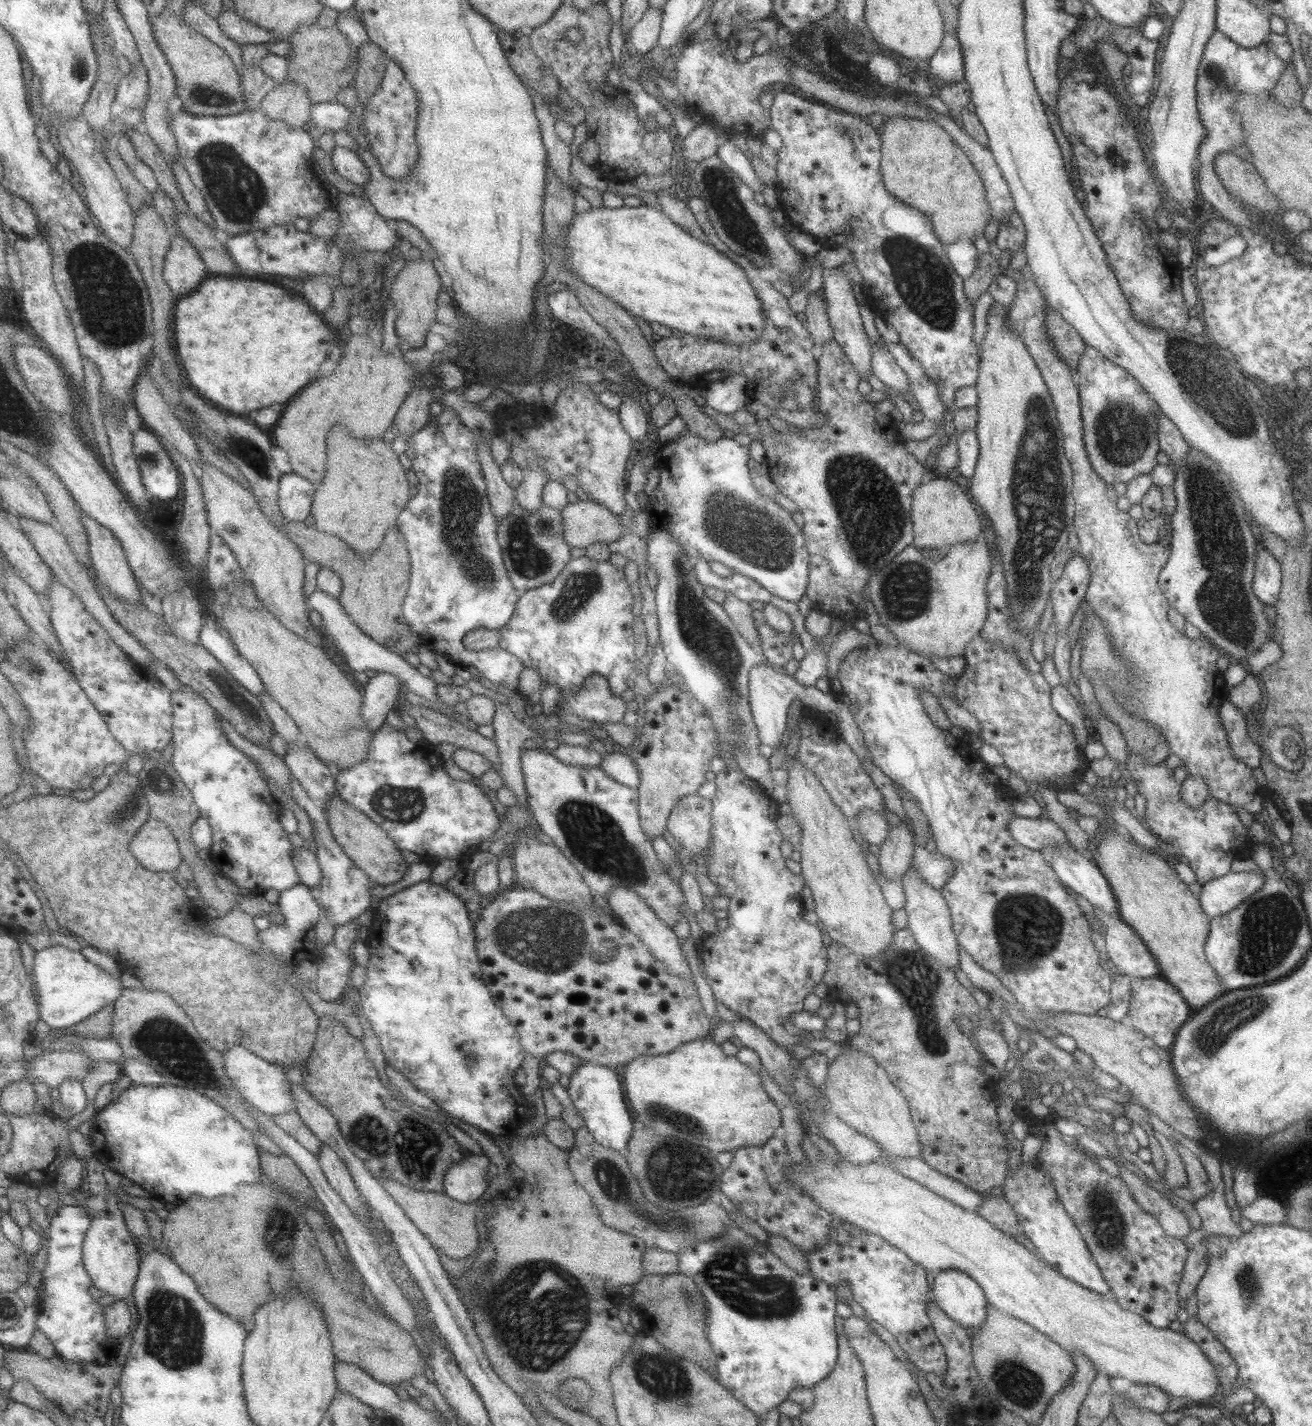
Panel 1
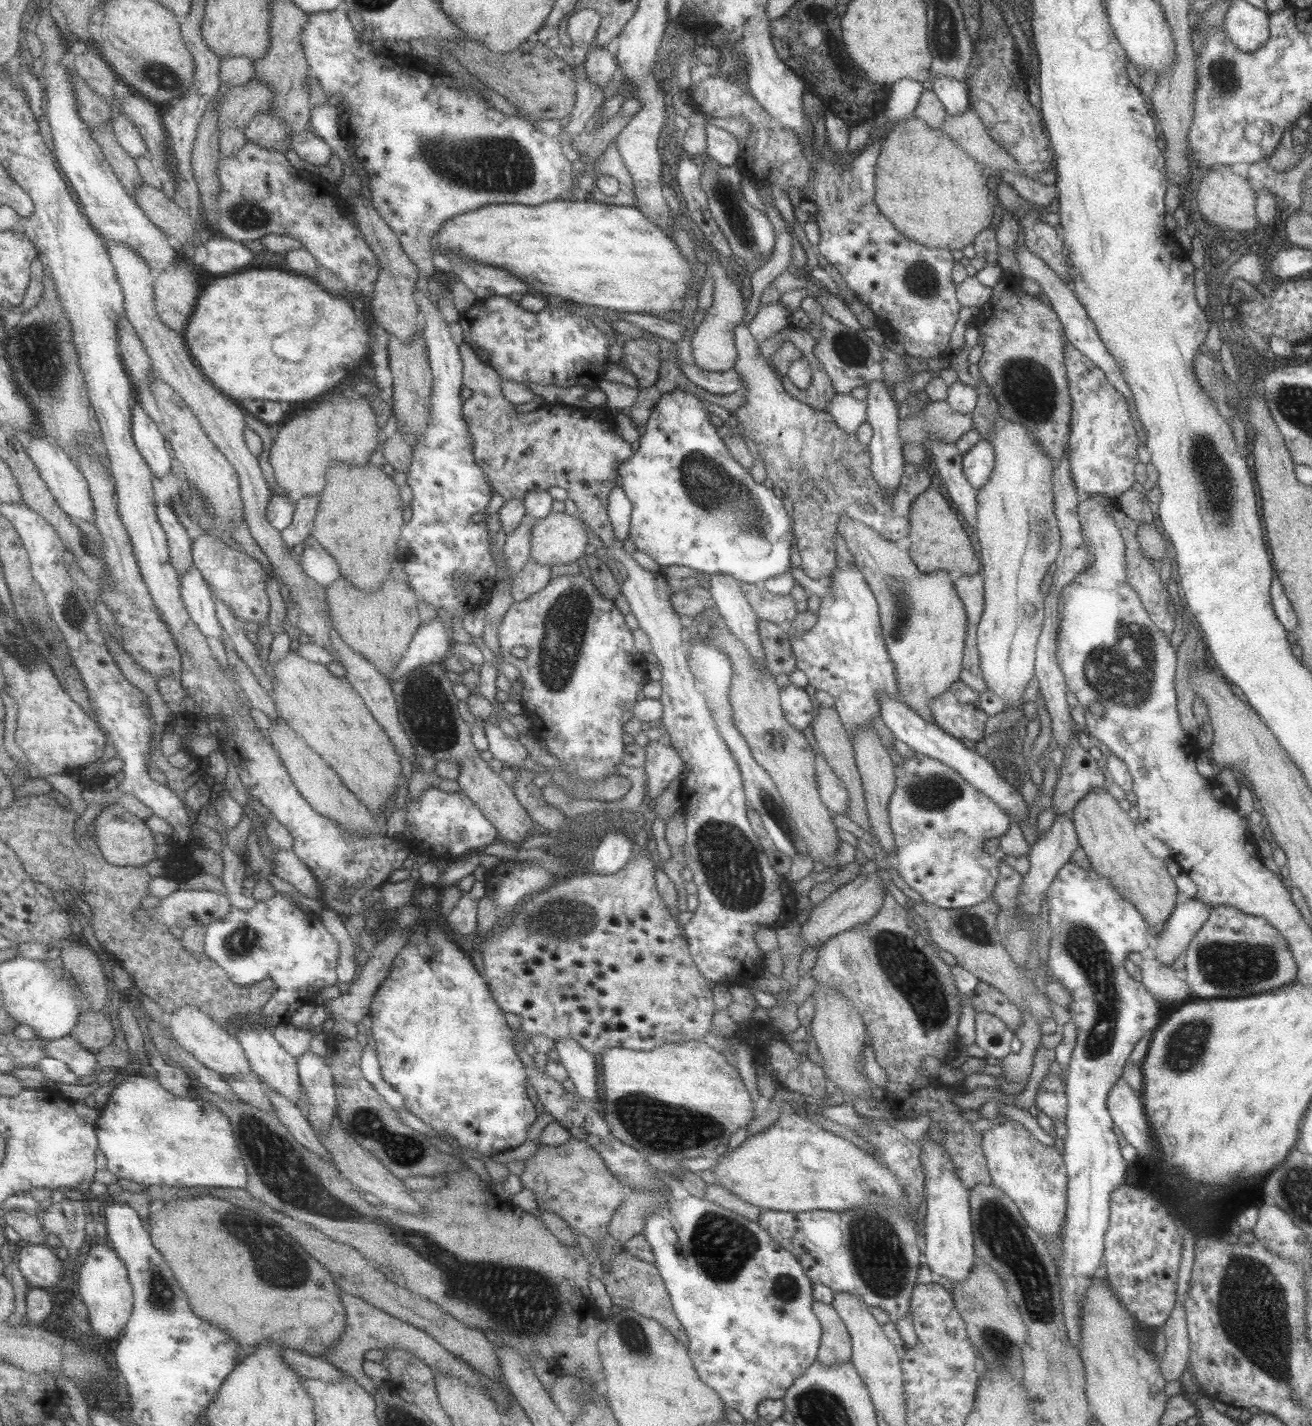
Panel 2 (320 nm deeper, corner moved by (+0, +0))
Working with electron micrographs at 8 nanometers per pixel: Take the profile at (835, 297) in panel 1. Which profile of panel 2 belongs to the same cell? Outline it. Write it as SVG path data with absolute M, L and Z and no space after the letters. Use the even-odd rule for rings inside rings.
M871 380L865 386L867 388L866 421L872 426L872 437L866 448L868 448L869 459L871 459L871 477L883 491L895 493L899 479L903 475L904 443L898 436L898 407L895 406L895 401L891 399L885 387L885 382L881 380Z

